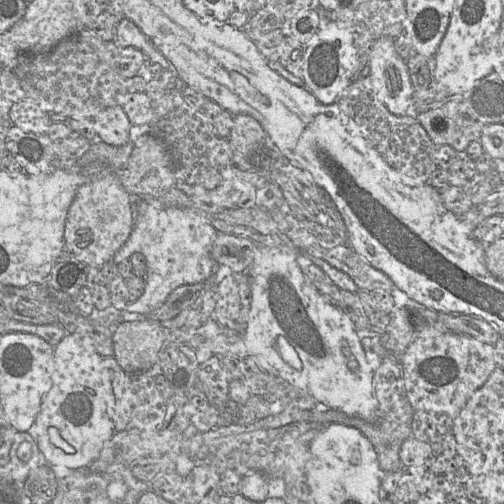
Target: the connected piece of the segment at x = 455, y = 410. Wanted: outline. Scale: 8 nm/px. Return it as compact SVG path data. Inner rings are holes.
M416 332L414 338L401 354L405 392L416 410L428 413L447 414L455 419L473 393L479 389L497 367L494 345L474 337L451 332Z

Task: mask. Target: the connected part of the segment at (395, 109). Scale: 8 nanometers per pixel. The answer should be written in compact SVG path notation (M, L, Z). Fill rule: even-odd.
M382 37L374 43L368 65L374 93L388 111L398 116L415 115L407 64L397 54L394 38Z

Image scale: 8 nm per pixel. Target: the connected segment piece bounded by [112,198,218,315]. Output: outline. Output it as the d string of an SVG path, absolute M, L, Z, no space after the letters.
M146 198L146 203L136 207L134 226L129 238L112 258L115 265L129 260L136 252L144 255L146 259L144 292L136 301L129 302L125 310L148 315L158 309L176 288L212 277L216 263L212 259L211 248L217 233L212 223L195 211L164 205L157 198Z

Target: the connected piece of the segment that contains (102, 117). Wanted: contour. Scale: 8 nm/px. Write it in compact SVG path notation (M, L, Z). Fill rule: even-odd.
M121 106L108 107L93 119L97 139L114 146L122 146L129 141L135 143L138 134L146 132L144 129L134 129Z

